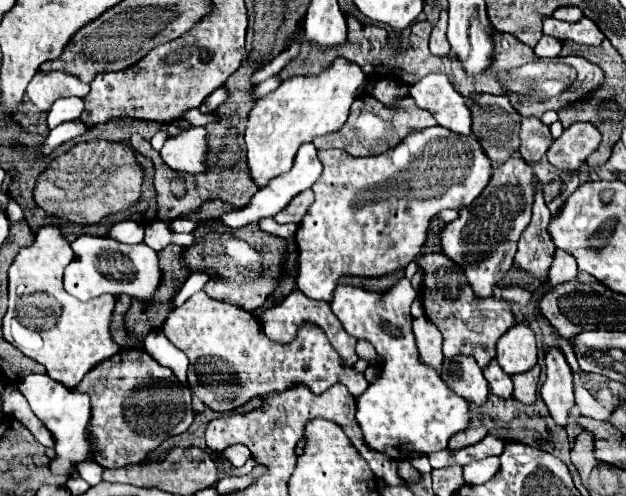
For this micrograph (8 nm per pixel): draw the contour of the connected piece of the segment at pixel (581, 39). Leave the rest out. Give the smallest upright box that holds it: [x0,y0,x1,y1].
[543,17,605,45]

